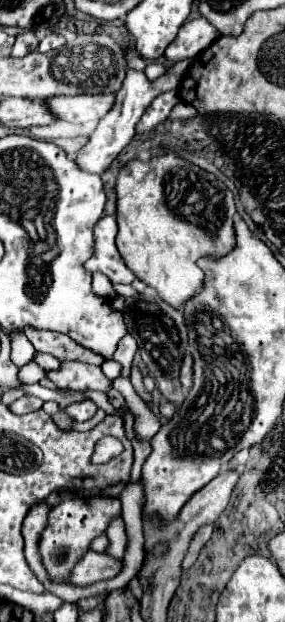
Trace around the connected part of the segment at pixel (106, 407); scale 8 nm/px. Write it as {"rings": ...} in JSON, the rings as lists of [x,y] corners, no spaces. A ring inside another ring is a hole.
{"rings":[[[86,392],[86,394],[88,394],[88,398],[90,398],[92,402],[96,402],[96,406],[102,408],[106,414],[110,414],[110,416],[118,416],[118,418],[124,418],[124,412],[122,412],[122,410],[116,410],[116,408],[108,402],[108,396],[106,396],[106,394],[98,394],[98,392]]]}

